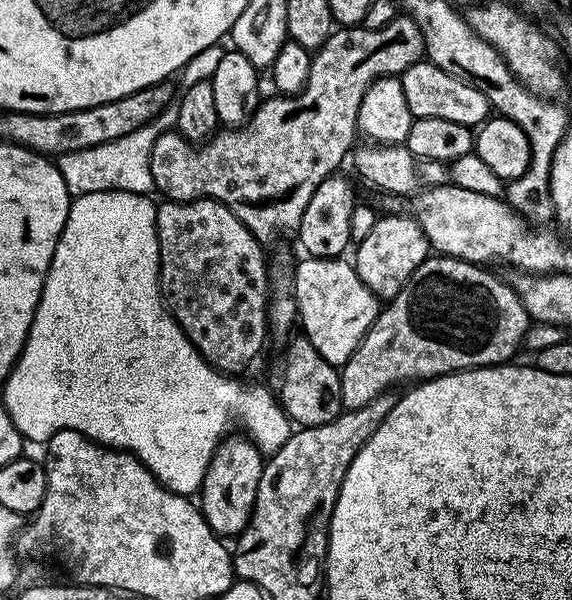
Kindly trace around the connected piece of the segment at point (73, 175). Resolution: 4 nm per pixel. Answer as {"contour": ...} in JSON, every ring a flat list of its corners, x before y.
{"contour":[[161,120,147,122,142,128,130,132,113,142,98,144,94,148,82,148,78,152,66,152,55,159,58,172,62,172,62,180,66,180,66,188,72,198,81,198,90,192,110,192,121,190,122,192,134,192,135,194,151,195,156,190,154,175,150,173,150,152,154,152,154,140,158,136,169,133,170,126]]}

